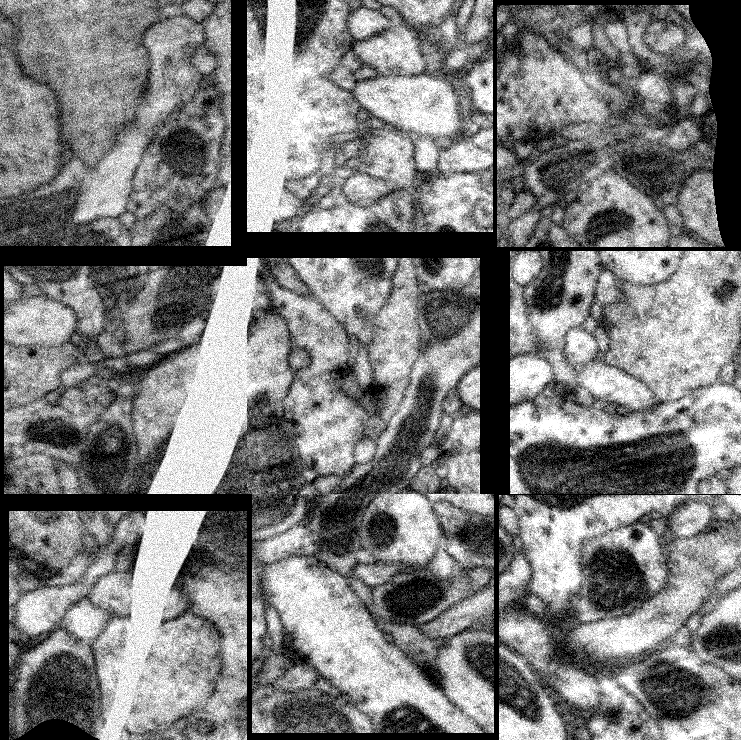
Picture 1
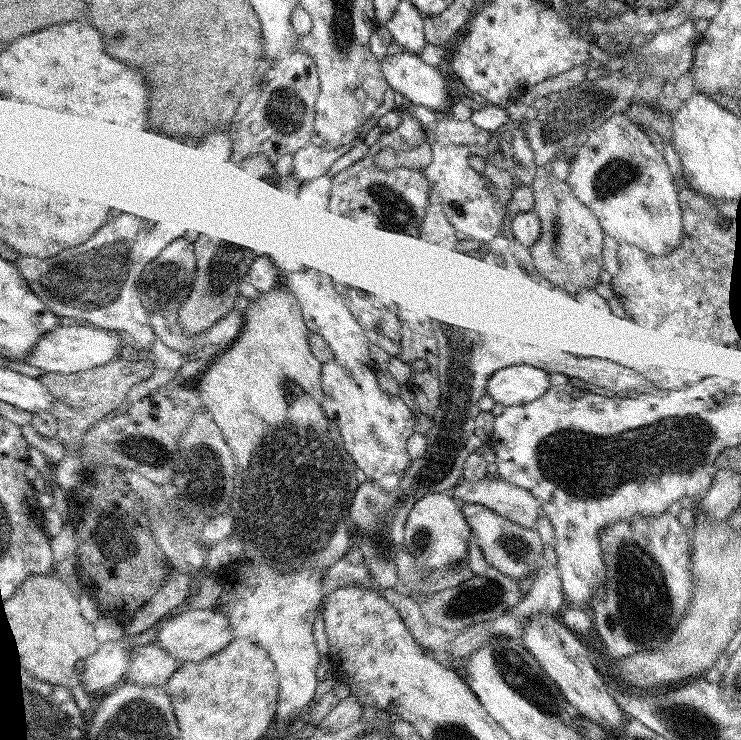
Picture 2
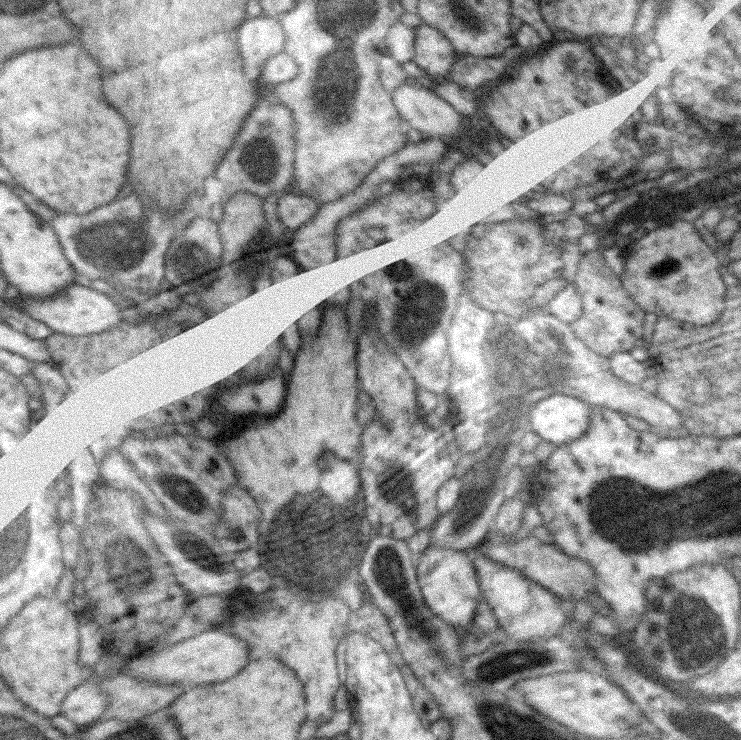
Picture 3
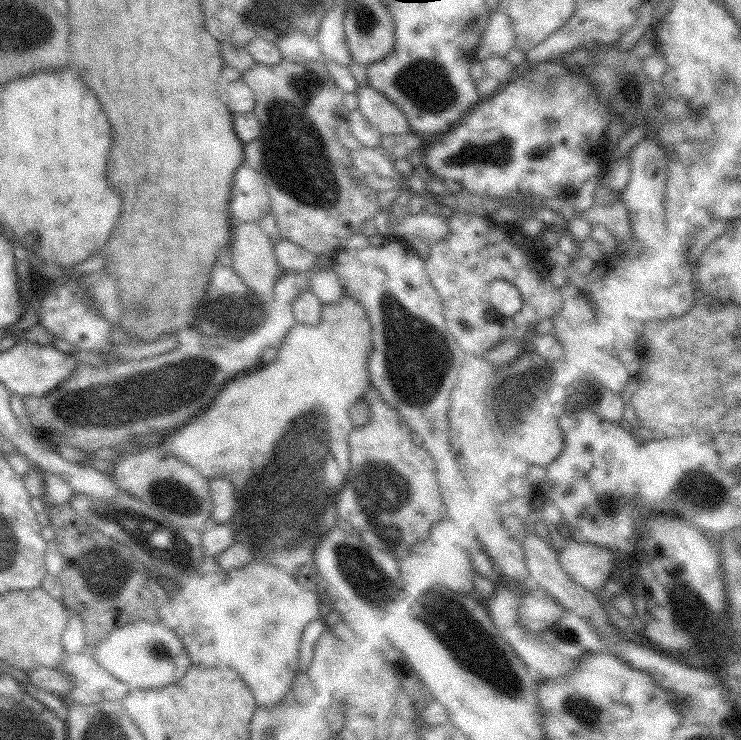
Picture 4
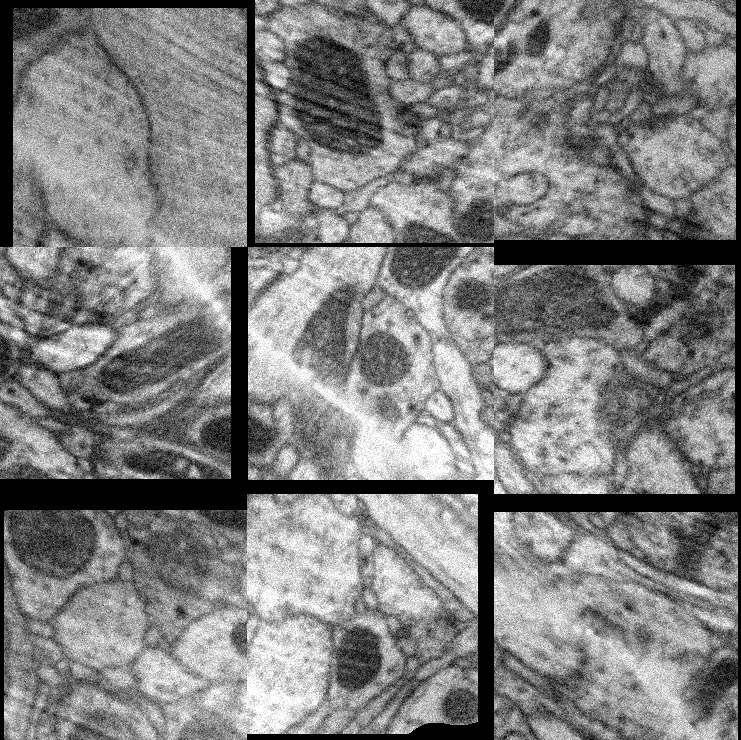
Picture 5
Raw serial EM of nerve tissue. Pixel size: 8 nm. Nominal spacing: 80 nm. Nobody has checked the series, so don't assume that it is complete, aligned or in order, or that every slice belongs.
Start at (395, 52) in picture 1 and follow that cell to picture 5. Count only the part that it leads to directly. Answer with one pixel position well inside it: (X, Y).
(435, 34)

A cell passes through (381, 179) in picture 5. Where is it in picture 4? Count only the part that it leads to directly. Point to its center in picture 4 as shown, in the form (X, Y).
(99, 409)

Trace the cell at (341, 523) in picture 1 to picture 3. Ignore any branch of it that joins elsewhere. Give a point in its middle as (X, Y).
(543, 356)

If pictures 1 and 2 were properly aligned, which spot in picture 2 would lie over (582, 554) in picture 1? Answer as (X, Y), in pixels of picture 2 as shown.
(611, 561)

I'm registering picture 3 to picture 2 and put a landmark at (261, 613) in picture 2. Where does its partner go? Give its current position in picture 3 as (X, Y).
(287, 637)

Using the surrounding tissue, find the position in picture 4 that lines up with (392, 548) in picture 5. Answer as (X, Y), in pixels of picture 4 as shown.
(348, 639)

